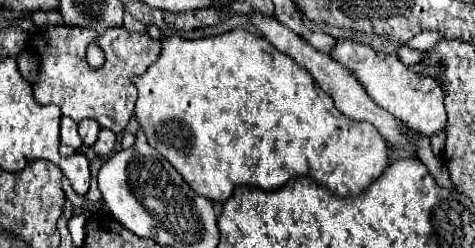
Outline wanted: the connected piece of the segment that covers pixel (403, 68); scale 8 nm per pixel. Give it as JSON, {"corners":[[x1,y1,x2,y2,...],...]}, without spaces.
{"corners":[[337,39,335,47,329,51,329,57,345,65,345,69,349,69,353,77,357,77,363,89,367,89,369,97,379,107,389,111,393,117,403,121,409,129,425,137,431,137,433,133,445,127,447,113,443,107,443,97,445,97,443,89,433,77,417,75,409,65,401,63,397,53,379,53,371,45,363,45,353,39]]}

